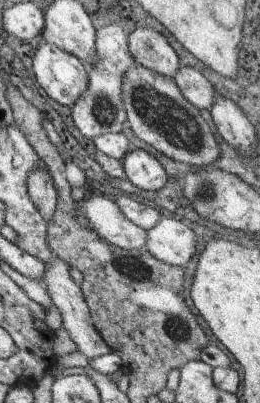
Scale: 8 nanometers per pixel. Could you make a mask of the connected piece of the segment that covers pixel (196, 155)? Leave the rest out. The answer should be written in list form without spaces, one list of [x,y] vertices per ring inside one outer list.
[[[135,64],[123,76],[122,100],[135,136],[171,160],[199,168],[212,165],[221,156],[209,124],[199,109],[185,100],[174,79]]]

